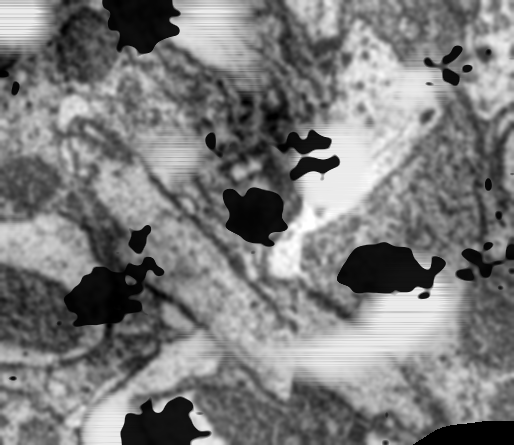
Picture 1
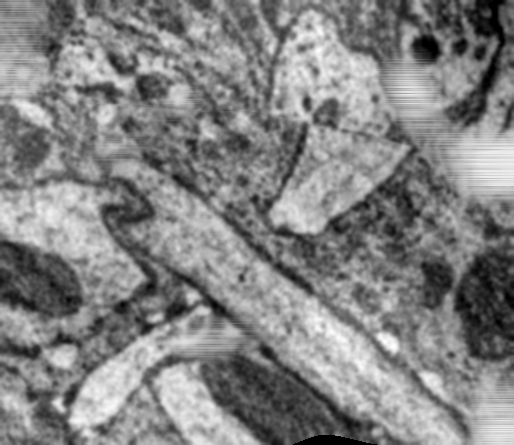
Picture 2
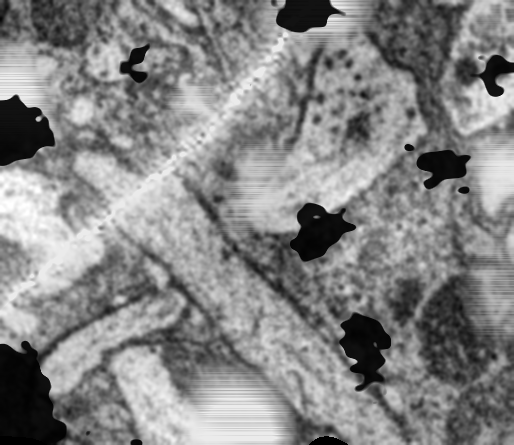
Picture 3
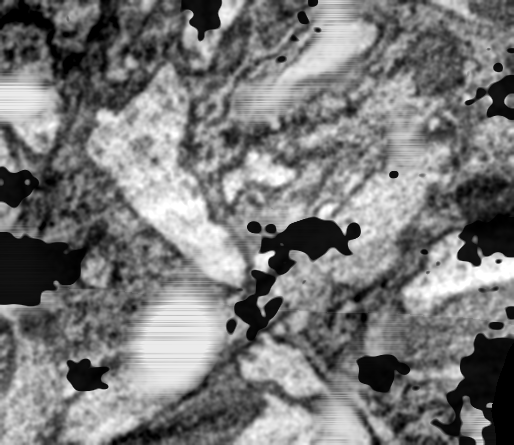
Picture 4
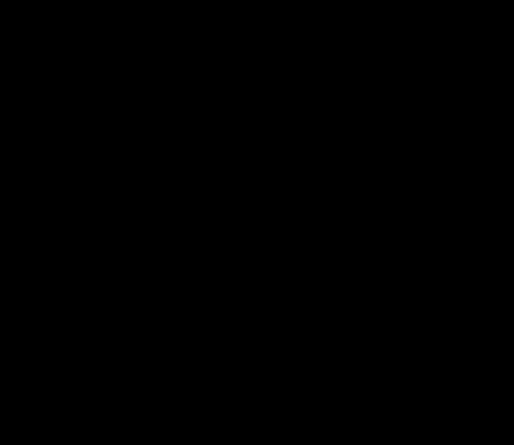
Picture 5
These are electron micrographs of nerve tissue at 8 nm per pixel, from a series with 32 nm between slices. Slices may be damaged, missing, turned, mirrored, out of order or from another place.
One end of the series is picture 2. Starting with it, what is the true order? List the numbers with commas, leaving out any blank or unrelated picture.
2, 3, 1, 4

